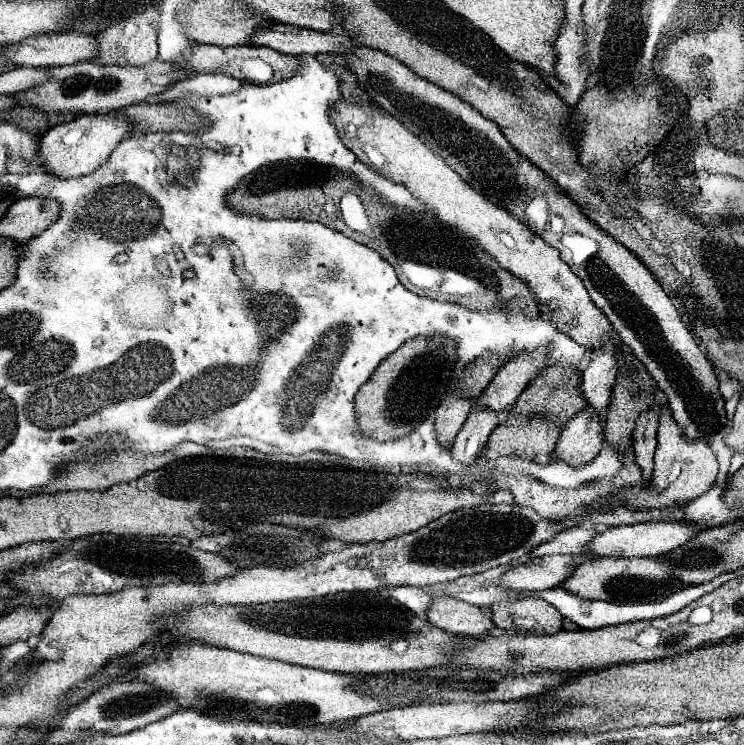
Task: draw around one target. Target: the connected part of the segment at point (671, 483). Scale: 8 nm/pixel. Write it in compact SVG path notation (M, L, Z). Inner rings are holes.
M664 406L658 430L658 458L654 472L644 488L622 488L608 496L608 504L628 504L630 508L666 508L680 502L692 502L708 492L718 476L718 462L714 452L704 440L688 440L678 430L672 412Z

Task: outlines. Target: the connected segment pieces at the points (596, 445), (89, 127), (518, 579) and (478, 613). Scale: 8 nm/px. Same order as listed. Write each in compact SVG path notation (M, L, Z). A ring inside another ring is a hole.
M592 408L580 410L562 430L556 444L556 458L580 466L598 456L604 444L604 420L592 412Z
M84 114L68 124L60 124L48 130L40 138L40 162L60 178L84 176L100 168L104 160L116 150L116 146L132 136L132 128L128 128L128 120L118 114Z
M552 554L542 558L532 558L520 566L508 570L500 584L514 590L546 590L560 586L566 576L576 568L576 562L570 554Z
M442 596L440 600L432 600L432 604L426 610L426 618L434 626L452 634L480 636L488 634L494 628L492 620L482 608L456 600L452 596Z

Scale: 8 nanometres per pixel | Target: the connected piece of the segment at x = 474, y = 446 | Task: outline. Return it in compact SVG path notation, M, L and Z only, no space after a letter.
M476 408L476 412L470 412L452 444L454 458L462 464L472 464L480 450L486 446L492 430L502 422L496 412L484 412L484 408Z

